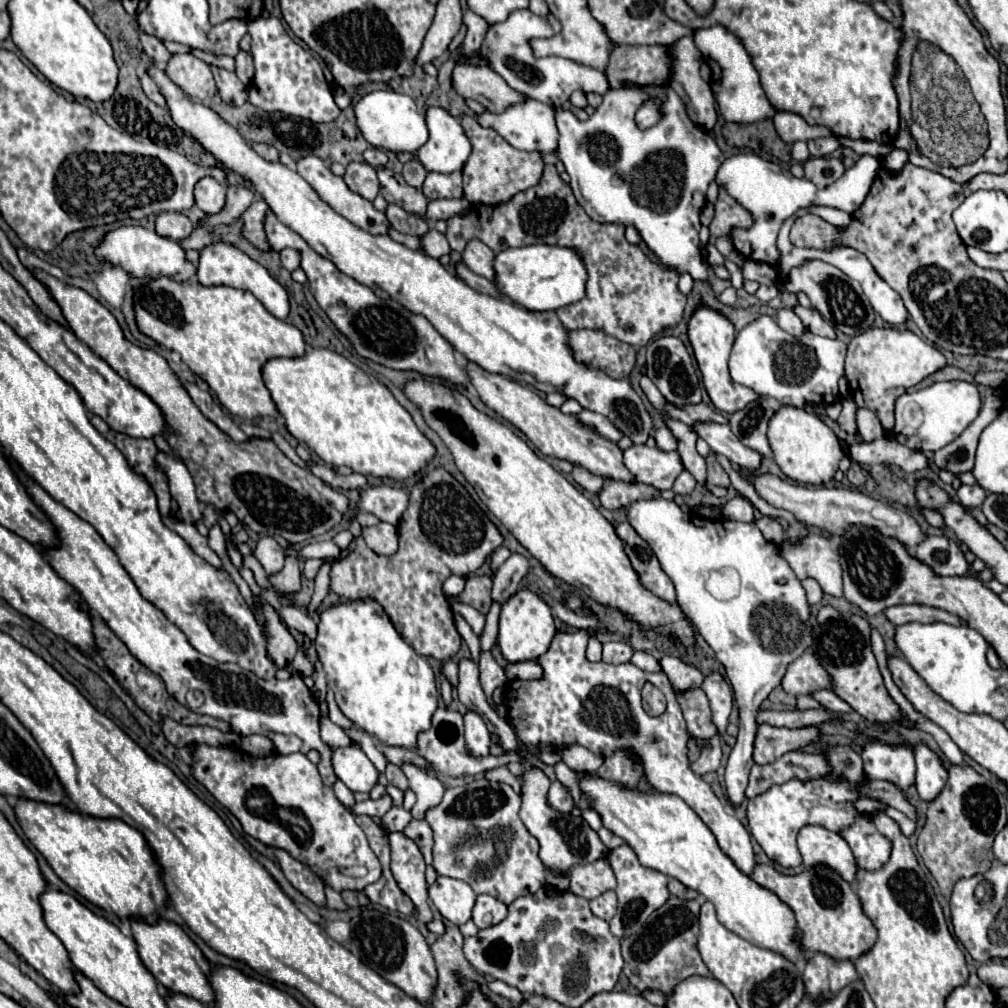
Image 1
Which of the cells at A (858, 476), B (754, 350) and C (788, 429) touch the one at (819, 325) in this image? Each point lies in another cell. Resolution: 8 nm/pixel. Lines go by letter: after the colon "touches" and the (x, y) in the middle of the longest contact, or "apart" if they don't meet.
A: apart
B: touches (821, 335)
C: apart

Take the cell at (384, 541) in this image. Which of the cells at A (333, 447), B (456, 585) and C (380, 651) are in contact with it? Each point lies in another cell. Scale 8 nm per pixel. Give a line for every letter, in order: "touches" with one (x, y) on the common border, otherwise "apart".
A: apart
B: apart
C: apart

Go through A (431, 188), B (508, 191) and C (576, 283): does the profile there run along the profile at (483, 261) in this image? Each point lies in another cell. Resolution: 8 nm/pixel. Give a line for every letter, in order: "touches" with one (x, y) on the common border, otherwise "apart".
A: apart
B: apart
C: touches (495, 267)

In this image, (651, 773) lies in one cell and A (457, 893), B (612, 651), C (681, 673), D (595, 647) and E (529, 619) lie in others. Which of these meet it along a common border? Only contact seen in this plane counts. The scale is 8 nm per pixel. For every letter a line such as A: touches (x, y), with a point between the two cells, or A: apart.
A: apart
B: touches (614, 663)
C: touches (669, 681)
D: touches (587, 656)
E: touches (549, 645)

